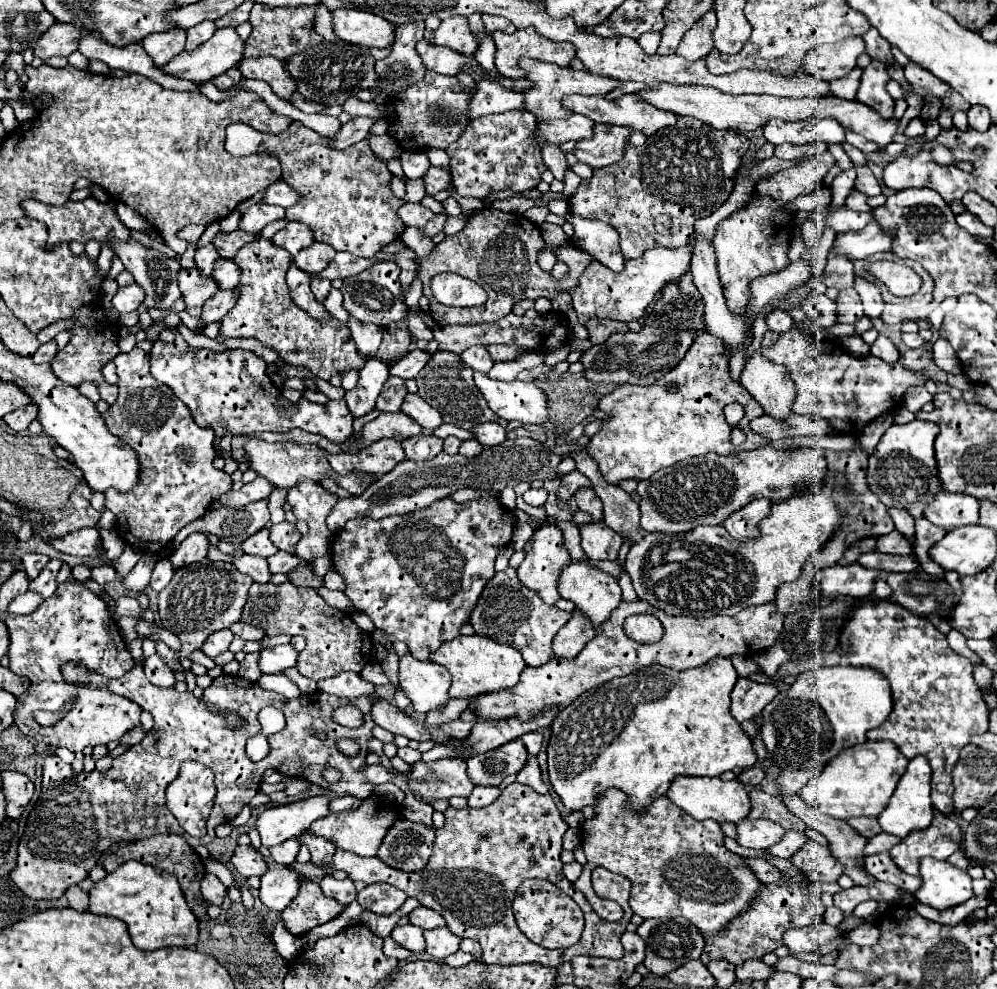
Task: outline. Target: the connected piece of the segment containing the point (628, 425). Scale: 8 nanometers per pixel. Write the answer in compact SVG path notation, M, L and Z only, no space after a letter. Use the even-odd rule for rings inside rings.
M707 330L697 332L697 340L693 340L693 348L689 348L689 352L679 362L679 366L673 368L665 378L661 378L653 386L621 384L611 394L603 396L603 400L599 402L599 408L605 412L611 412L611 418L607 422L603 422L601 432L597 432L591 438L587 452L597 460L599 470L609 484L617 486L621 480L629 480L629 478L631 480L647 480L657 470L673 466L691 456L699 456L699 454L707 454L707 452L733 454L739 450L755 450L759 446L769 444L769 438L757 436L749 428L749 422L753 418L765 414L763 408L753 400L753 396L749 396L749 392L745 392L745 388L741 388L741 384L737 380L731 378L729 360L725 360L725 356L721 356L721 352L725 352L725 344L721 344L721 340L713 338ZM667 384L673 384L675 392L667 390ZM729 402L739 402L745 408L745 416L739 420L739 428L747 434L747 442L743 446L731 444L731 426L727 424L727 420L723 416L723 408Z

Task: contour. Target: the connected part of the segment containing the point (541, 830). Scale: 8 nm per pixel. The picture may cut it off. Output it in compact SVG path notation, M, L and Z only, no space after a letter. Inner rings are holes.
M519 782L509 784L507 788L501 790L501 796L483 808L447 808L445 810L445 826L435 830L435 842L433 842L433 856L429 858L425 870L421 872L399 872L389 868L387 864L383 864L377 856L373 858L361 858L357 854L345 852L345 850L335 850L333 858L329 862L329 866L333 870L343 870L347 872L347 876L351 880L361 880L365 884L373 884L373 882L385 882L391 884L399 890L403 890L407 896L413 896L419 900L421 906L427 906L435 912L439 912L445 922L447 928L461 936L461 938L473 938L481 944L483 948L483 962L485 964L529 964L529 962L539 962L543 966L559 966L565 960L565 950L547 950L541 948L539 944L533 944L531 940L525 940L525 934L517 928L513 910L511 910L511 902L515 896L517 886L525 880L525 878L547 878L549 882L557 884L557 888L561 888L567 896L571 896L579 908L585 914L585 928L581 934L581 940L567 948L567 960L571 960L573 956L585 954L585 956L605 956L605 958L621 958L623 956L623 946L619 942L621 934L625 932L633 912L629 908L629 904L625 904L623 908L623 918L619 922L605 922L601 920L593 908L589 906L589 902L585 900L585 896L581 892L575 890L575 886L563 876L561 866L563 862L559 860L561 854L561 838L565 834L569 826L563 822L551 794L537 794L527 786L521 786Z

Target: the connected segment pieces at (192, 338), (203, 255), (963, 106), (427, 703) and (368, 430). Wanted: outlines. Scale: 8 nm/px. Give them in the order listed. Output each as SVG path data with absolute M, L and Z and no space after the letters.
M177 324L177 330L181 332L181 336L187 340L187 344L189 346L193 346L193 348L207 348L207 350L213 350L213 352L229 352L231 348L229 346L225 346L225 344L221 344L221 342L217 342L217 340L211 340L211 338L207 338L207 336L203 336L203 334L195 334L193 330L189 330L185 324Z
M213 244L197 248L197 252L195 252L195 264L197 264L197 270L201 272L201 276L209 276L213 272L213 262L217 258L219 256L217 256L217 250L213 248Z
M947 92L943 98L941 98L941 110L949 110L949 112L957 112L957 110L963 110L967 112L971 106L967 100L963 100L957 92Z
M409 652L399 660L399 684L417 712L429 712L449 702L449 672L435 662L419 662Z
M403 412L379 414L375 420L367 422L361 428L361 436L355 438L355 442L345 452L359 452L361 448L367 448L369 444L373 444L381 438L403 440L407 436L417 436L421 432L423 432L423 428L415 420L409 420L409 416L405 416Z

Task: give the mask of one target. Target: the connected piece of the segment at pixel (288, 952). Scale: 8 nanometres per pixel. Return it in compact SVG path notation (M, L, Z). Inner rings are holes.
M280 921L274 932L272 933L273 941L275 942L278 953L287 962L292 961L295 956L301 953L302 944L299 937L291 934Z

